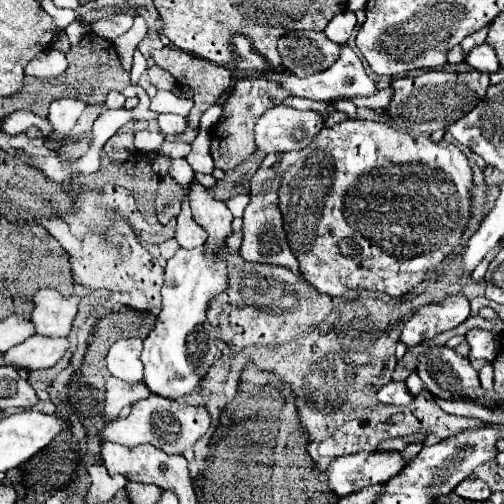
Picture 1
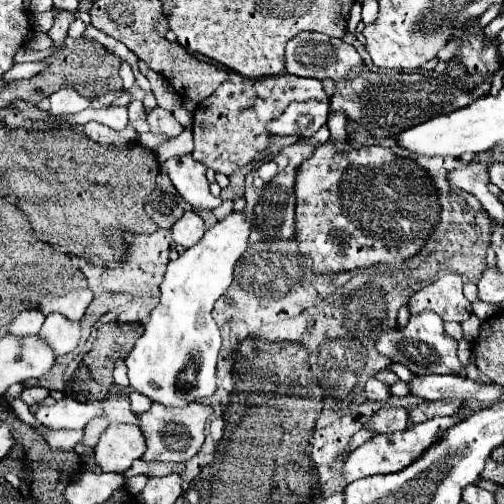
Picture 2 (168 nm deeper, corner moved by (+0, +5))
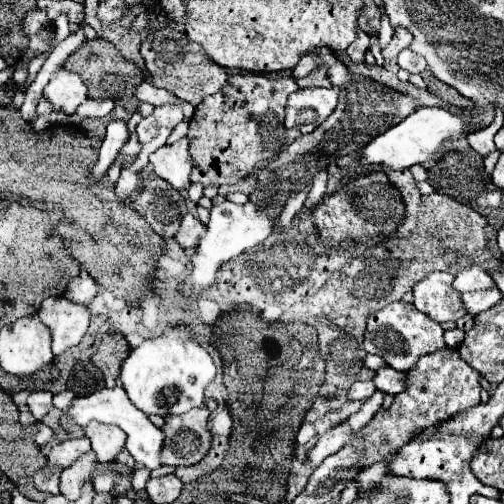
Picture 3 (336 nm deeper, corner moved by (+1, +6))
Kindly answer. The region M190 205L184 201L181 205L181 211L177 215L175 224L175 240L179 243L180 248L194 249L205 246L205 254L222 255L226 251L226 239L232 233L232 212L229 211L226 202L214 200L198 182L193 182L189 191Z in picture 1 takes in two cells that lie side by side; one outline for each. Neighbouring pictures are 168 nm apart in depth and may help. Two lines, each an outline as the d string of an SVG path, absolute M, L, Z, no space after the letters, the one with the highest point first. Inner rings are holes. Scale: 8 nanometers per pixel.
M193 182L189 197L194 220L206 230L205 254L222 255L226 251L226 239L232 233L232 212L226 202L214 200L198 182Z
M188 201L182 203L181 211L177 215L175 224L175 240L179 243L180 248L191 250L205 246L207 241L206 230L194 220Z

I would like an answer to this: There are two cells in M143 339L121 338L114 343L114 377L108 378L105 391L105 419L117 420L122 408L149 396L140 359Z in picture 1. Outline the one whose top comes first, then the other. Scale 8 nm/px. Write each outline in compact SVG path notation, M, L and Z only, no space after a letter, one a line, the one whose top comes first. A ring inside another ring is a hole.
M121 338L114 343L114 377L137 382L144 378L144 366L140 359L143 339Z
M118 377L108 378L105 391L105 419L117 420L123 407L132 406L135 401L141 401L149 394L148 386L143 380L131 382Z

